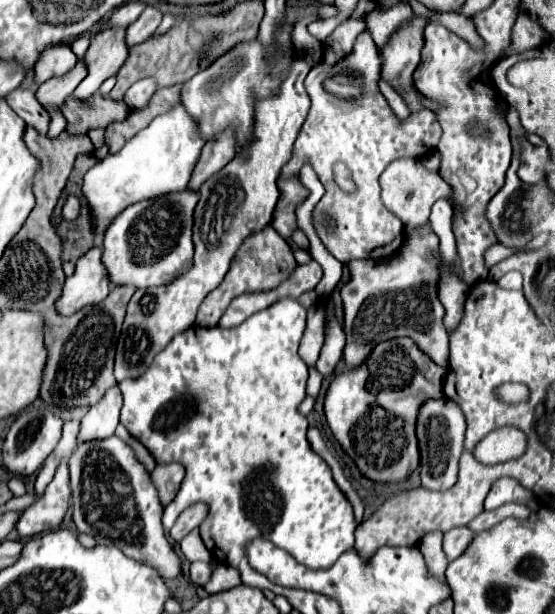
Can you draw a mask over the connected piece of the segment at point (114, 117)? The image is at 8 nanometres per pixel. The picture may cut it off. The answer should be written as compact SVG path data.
M94 93L88 101L76 101L74 97L68 97L60 111L66 119L66 133L70 135L84 135L90 129L104 129L114 121L124 121L128 115L124 101L114 101L98 93Z

